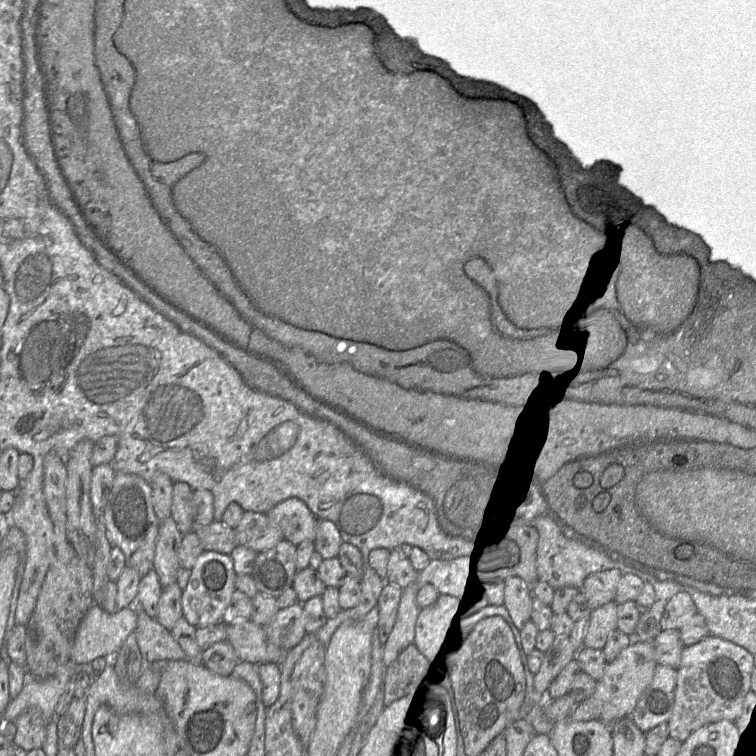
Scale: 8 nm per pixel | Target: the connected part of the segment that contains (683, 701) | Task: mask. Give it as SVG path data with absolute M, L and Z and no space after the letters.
M708 635L701 641L684 647L676 669L676 688L672 714L667 722L669 737L682 743L696 730L721 720L736 722L742 713L746 694L751 689L751 672L754 656L744 648L720 637Z

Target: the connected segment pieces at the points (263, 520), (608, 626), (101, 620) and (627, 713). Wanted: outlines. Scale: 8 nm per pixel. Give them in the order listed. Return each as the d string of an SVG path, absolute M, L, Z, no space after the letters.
M245 511L234 530L237 545L258 553L273 548L284 539L281 530L269 519L267 513Z
M613 601L591 611L583 648L602 650L608 636L617 629L618 605Z
M93 604L86 612L77 629L71 660L75 663L89 663L99 657L112 658L120 649L126 638L134 632L137 624L137 608L127 607L109 613L101 605Z
M653 641L630 643L606 665L594 693L579 703L569 717L579 722L599 720L607 724L630 717L639 697L651 684L657 666Z

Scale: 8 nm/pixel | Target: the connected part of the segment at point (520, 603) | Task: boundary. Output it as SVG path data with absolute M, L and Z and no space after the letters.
M511 578L505 582L504 607L512 622L520 630L531 621L534 596L530 588L520 578Z

